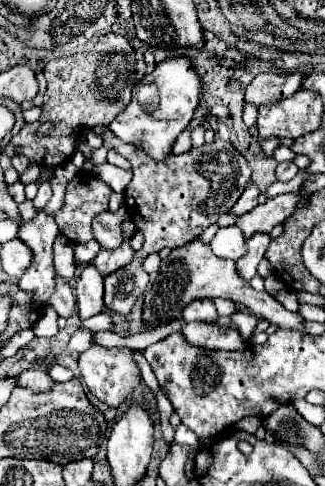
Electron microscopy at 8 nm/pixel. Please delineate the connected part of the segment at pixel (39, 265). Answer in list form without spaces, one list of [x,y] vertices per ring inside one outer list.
[[[43,210],[37,212],[37,218],[23,222],[17,238],[29,246],[33,252],[31,266],[19,280],[19,288],[31,294],[31,298],[47,306],[49,298],[55,292],[55,268],[53,268],[53,242],[59,236],[59,228],[51,216],[45,216]]]

